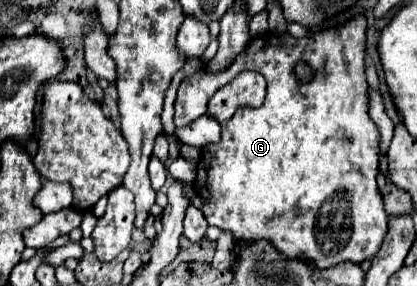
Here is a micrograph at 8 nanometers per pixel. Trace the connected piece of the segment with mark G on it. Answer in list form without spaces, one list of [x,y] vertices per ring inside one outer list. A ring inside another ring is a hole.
[[[355,16],[351,22],[343,24],[343,26],[337,26],[337,28],[327,28],[327,30],[319,30],[313,34],[313,38],[291,38],[289,34],[283,36],[285,42],[255,42],[251,40],[245,48],[243,54],[237,56],[237,60],[223,72],[219,74],[205,74],[205,70],[189,76],[183,80],[183,84],[179,86],[179,92],[177,92],[177,100],[175,100],[175,124],[177,126],[187,126],[191,124],[193,120],[197,120],[199,116],[205,114],[205,104],[209,102],[211,94],[219,88],[219,86],[225,86],[227,82],[231,82],[239,72],[245,72],[245,70],[253,70],[253,72],[259,72],[265,80],[267,80],[267,98],[265,98],[265,104],[261,108],[243,108],[243,110],[237,110],[235,116],[227,122],[223,122],[221,126],[221,140],[219,144],[205,144],[201,148],[201,160],[197,164],[199,172],[197,172],[197,178],[195,178],[195,192],[205,200],[203,202],[203,216],[205,220],[209,222],[209,226],[217,226],[221,230],[227,230],[233,234],[233,238],[241,244],[251,244],[251,242],[259,242],[259,240],[267,240],[271,242],[279,254],[283,258],[291,258],[291,260],[305,260],[311,268],[315,270],[325,270],[325,268],[331,268],[331,266],[337,266],[337,264],[343,264],[343,262],[353,262],[353,264],[361,264],[363,260],[367,258],[373,258],[377,252],[379,252],[379,244],[383,242],[385,234],[387,234],[387,214],[385,214],[385,208],[383,208],[383,198],[379,194],[379,188],[377,188],[377,172],[379,172],[379,130],[375,126],[375,122],[369,118],[369,110],[367,110],[367,78],[365,78],[365,18],[363,16]],[[299,60],[305,60],[313,70],[315,70],[315,78],[307,84],[295,80],[295,74],[293,74],[293,66],[299,62]]]

